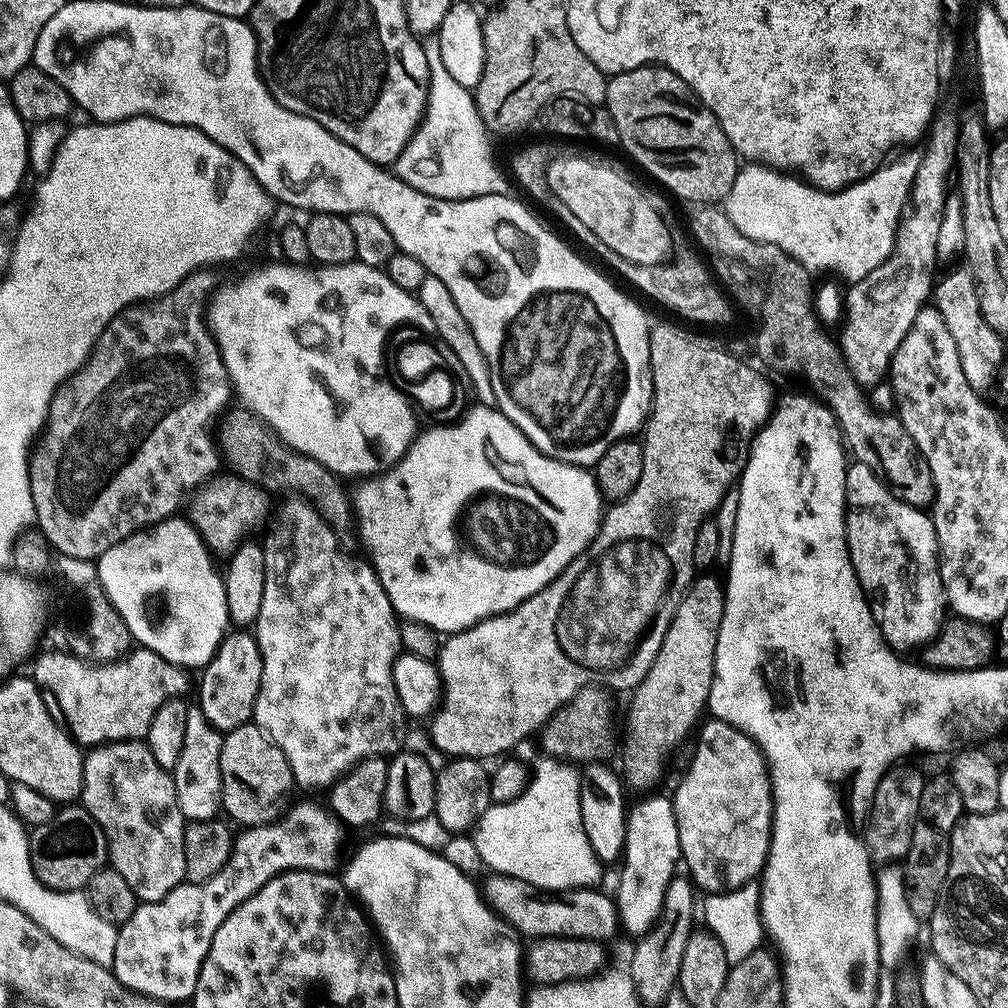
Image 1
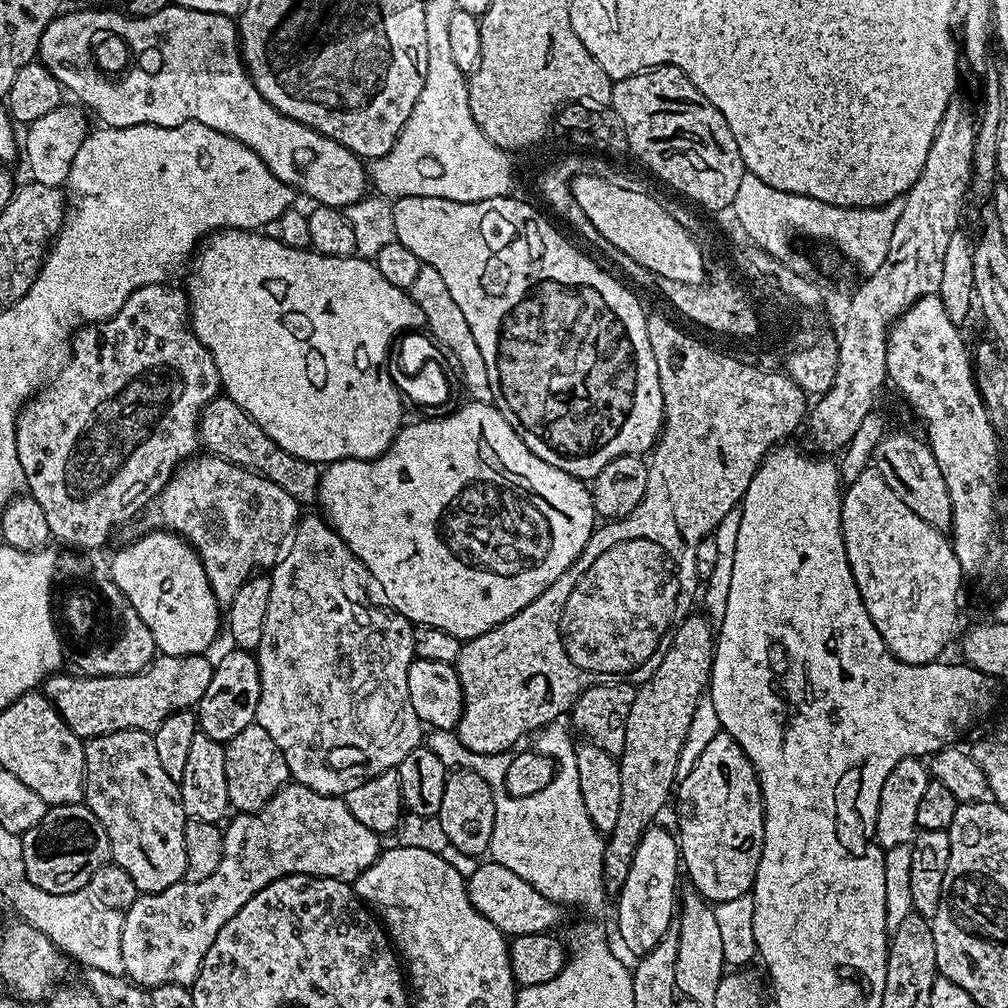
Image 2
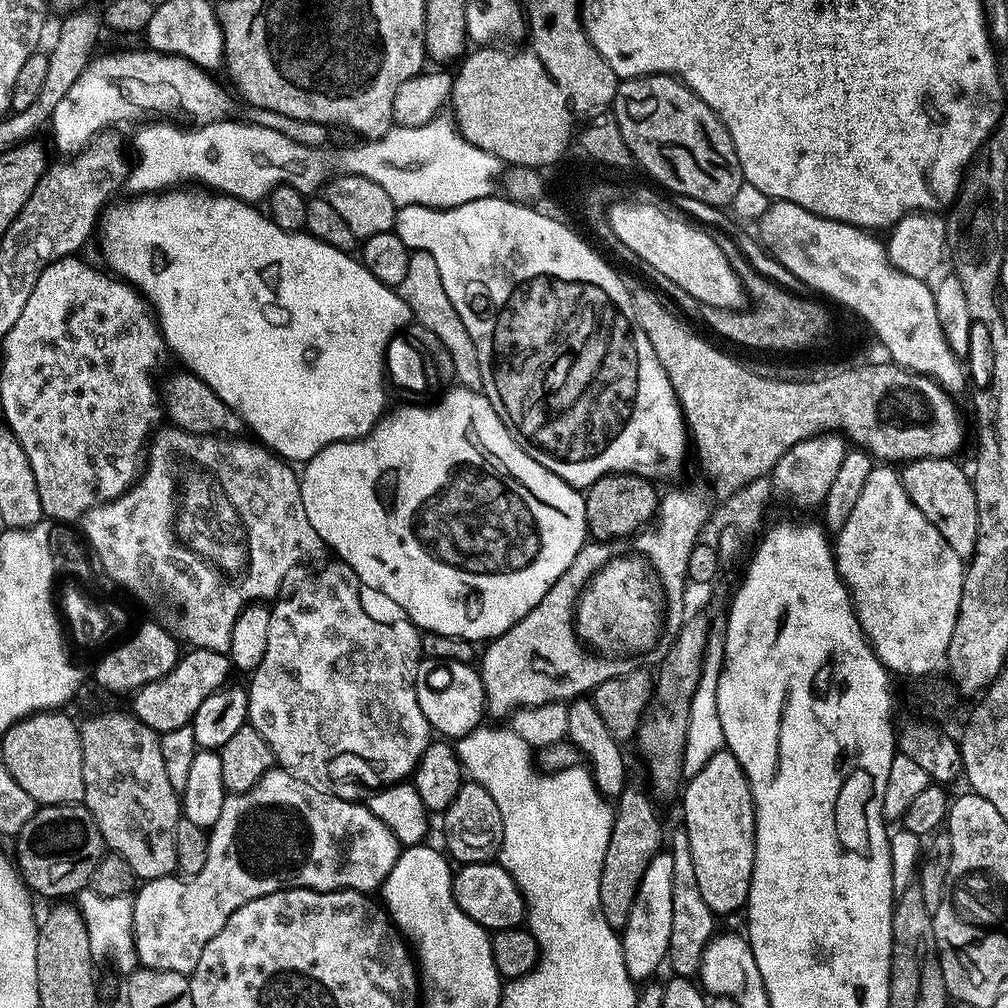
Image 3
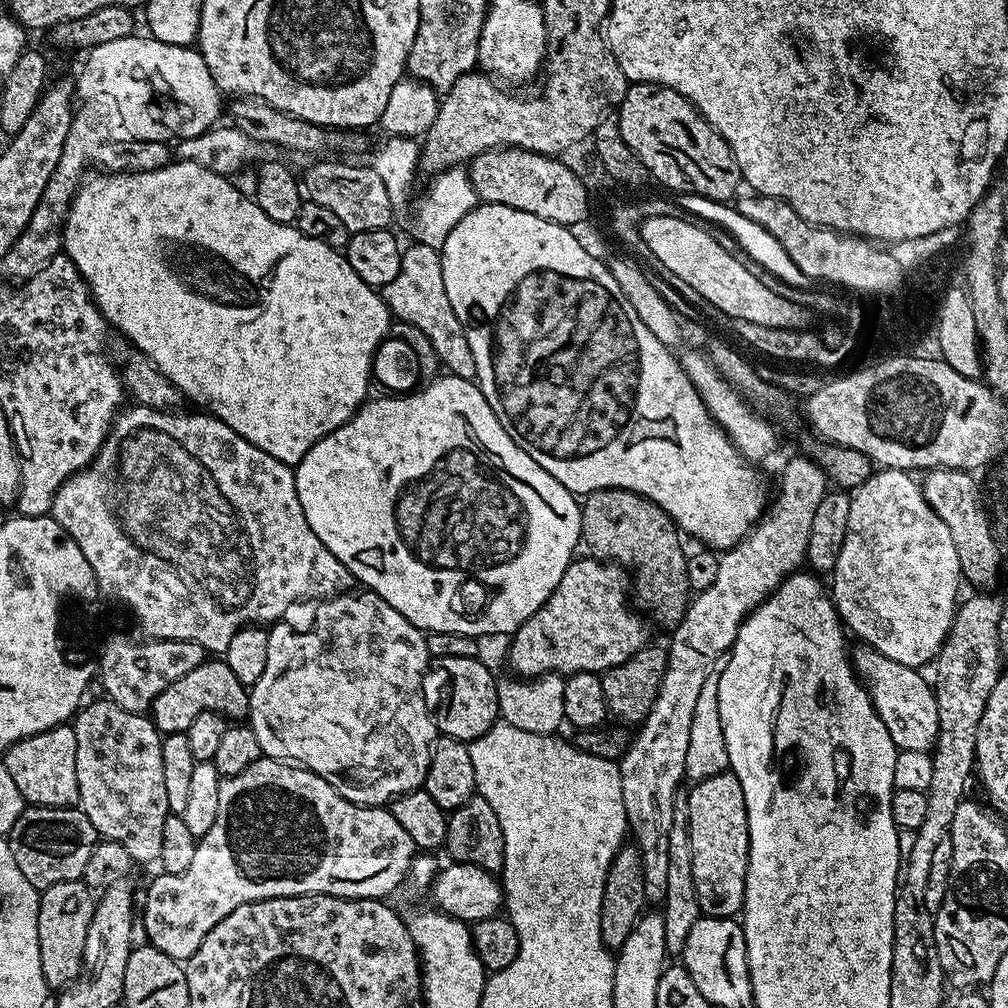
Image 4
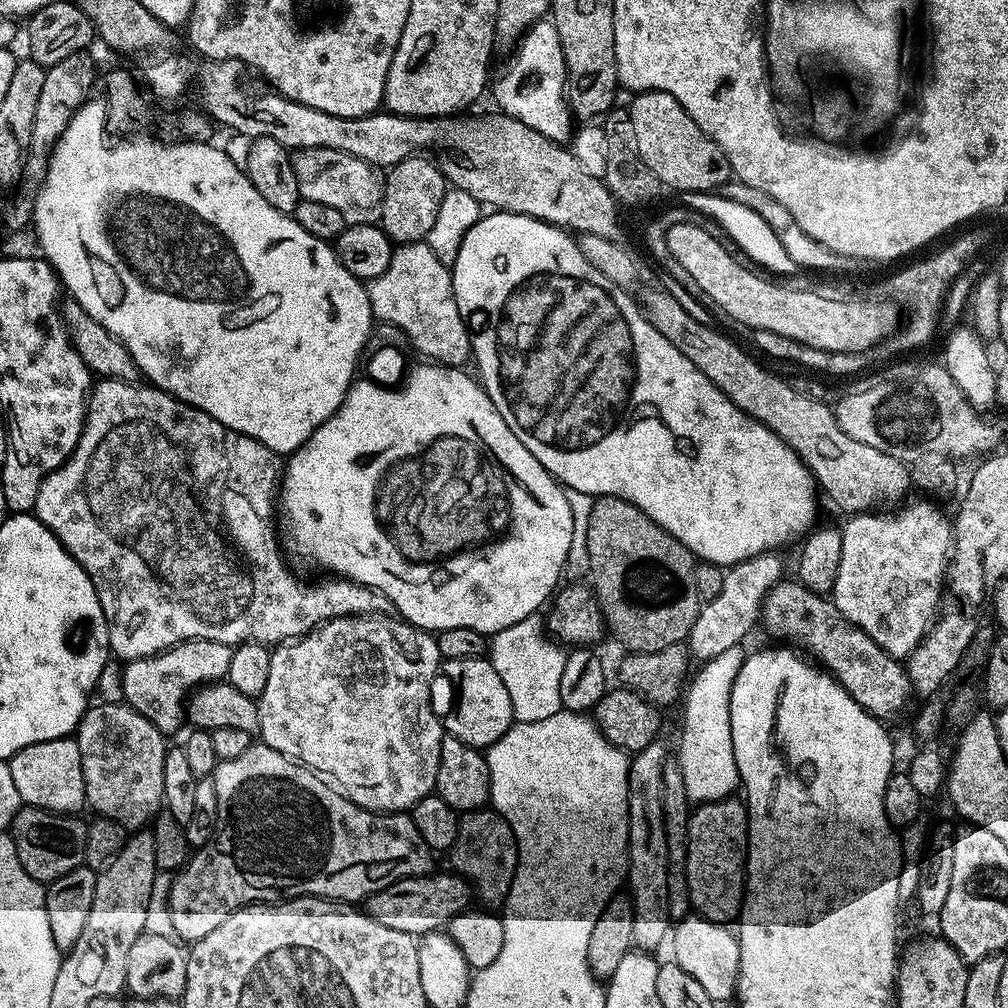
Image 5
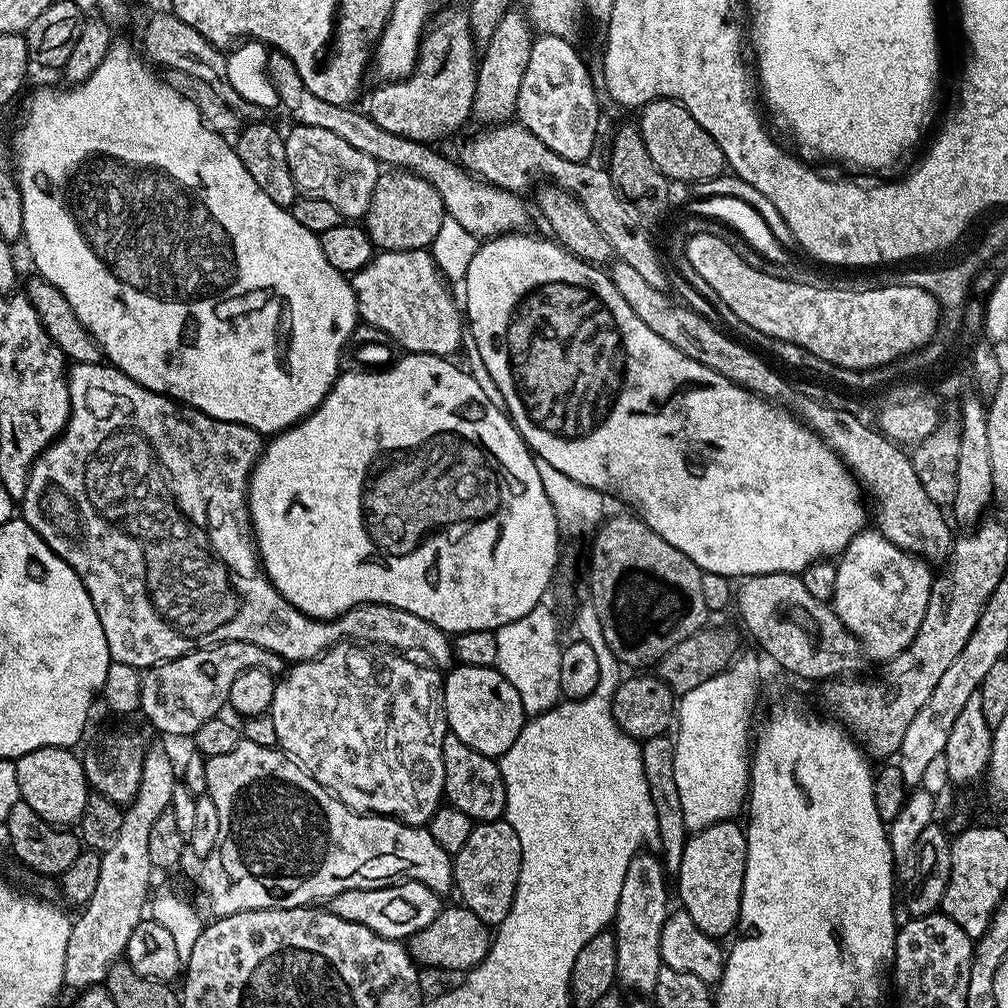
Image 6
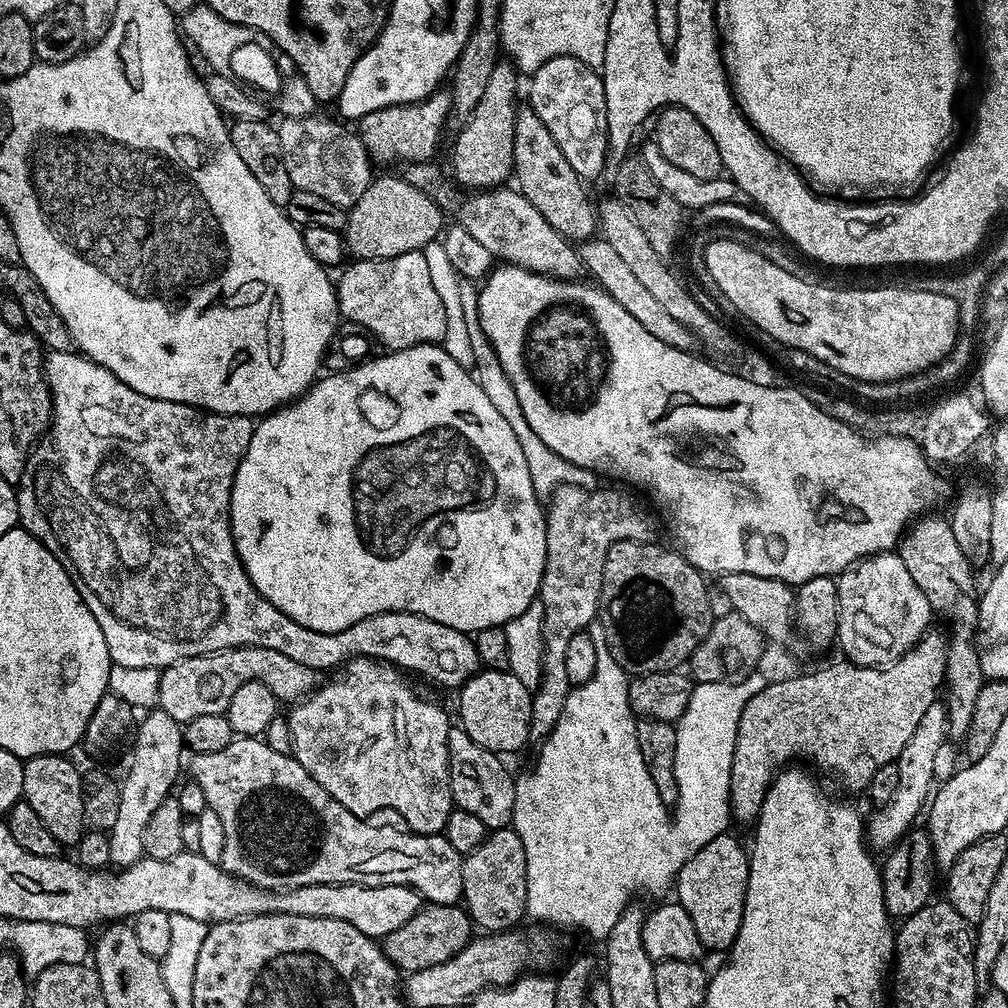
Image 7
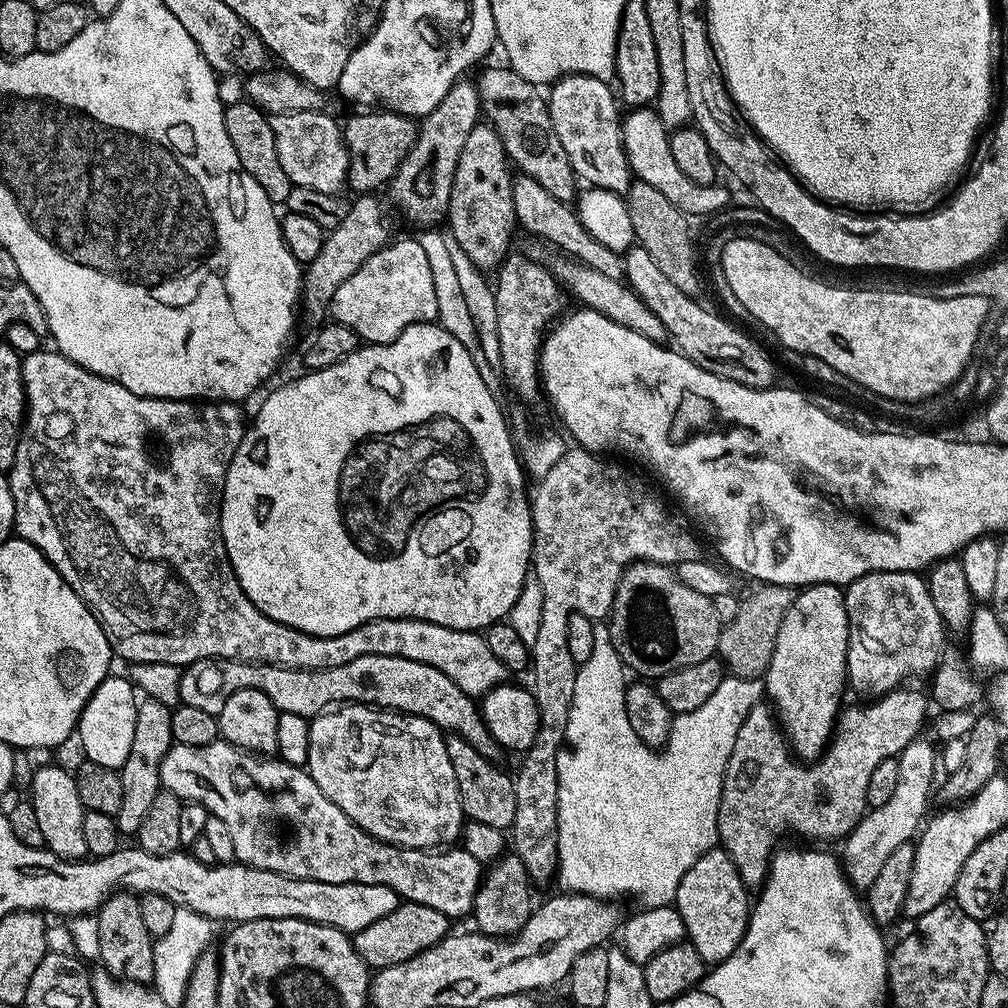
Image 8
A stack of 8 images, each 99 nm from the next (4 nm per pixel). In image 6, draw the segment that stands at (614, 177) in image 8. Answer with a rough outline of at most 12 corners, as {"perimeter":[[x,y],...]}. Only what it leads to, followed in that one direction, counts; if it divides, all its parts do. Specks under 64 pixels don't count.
{"perimeter":[[537,35],[515,119],[588,162],[600,100],[571,39]]}

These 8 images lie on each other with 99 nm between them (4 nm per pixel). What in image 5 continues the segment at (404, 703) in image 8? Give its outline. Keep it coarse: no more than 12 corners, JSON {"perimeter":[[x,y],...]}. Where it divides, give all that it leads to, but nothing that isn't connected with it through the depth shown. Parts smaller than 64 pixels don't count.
{"perimeter":[[187,640],[121,671],[123,703],[158,731],[223,681],[233,645]]}

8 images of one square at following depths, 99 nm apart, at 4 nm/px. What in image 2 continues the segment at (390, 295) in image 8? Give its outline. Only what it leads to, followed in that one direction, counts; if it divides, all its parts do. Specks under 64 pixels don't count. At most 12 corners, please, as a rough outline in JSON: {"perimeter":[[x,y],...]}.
{"perimeter":[[442,274],[410,289],[432,339],[458,358],[463,391],[492,403],[482,350]]}

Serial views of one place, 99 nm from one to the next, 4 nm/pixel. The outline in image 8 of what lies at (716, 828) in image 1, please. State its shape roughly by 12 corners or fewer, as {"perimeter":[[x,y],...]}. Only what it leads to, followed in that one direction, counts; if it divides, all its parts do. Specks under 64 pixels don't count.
{"perimeter":[[717,846],[686,870],[674,907],[705,965],[730,958],[750,892]]}

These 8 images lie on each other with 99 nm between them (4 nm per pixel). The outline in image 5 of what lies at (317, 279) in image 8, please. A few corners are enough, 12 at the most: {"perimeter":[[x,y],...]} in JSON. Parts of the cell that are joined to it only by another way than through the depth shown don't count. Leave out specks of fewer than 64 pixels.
{"perimeter":[[427,155],[384,176],[378,221],[397,245],[427,241],[446,181]]}

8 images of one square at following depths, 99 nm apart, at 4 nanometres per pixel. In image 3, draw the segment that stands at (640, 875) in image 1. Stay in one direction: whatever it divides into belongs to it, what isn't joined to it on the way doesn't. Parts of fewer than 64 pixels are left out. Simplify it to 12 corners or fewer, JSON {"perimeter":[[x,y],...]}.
{"perimeter":[[659,852],[620,930],[623,962],[644,982],[667,959],[673,856]]}

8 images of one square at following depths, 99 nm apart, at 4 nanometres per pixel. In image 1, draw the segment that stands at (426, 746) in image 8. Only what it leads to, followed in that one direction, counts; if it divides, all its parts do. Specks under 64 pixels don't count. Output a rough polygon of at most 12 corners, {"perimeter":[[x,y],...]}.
{"perimeter":[[301,494],[262,540],[254,720],[299,787],[401,747],[397,613]]}

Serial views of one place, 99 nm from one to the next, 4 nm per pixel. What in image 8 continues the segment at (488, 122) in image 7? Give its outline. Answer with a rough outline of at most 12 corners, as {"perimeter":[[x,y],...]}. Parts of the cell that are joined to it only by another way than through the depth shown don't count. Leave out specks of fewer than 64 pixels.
{"perimeter":[[477,124],[454,170],[446,228],[499,269],[517,227],[496,131]]}

